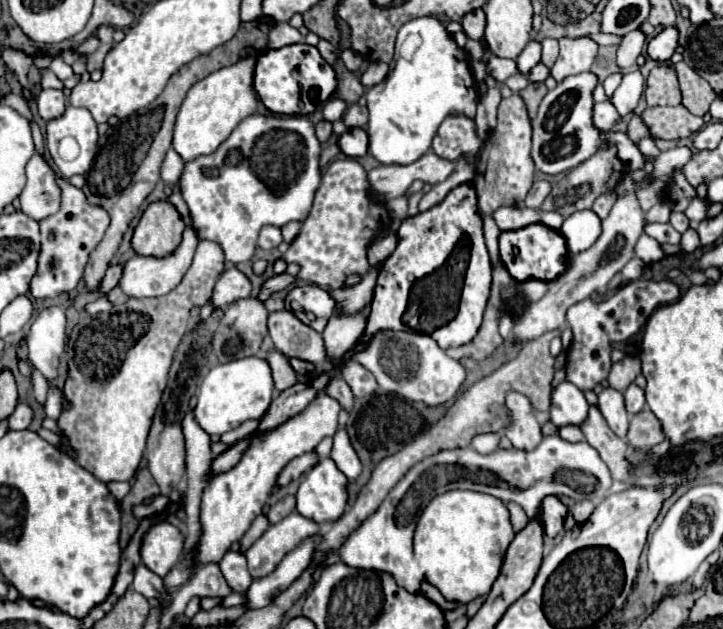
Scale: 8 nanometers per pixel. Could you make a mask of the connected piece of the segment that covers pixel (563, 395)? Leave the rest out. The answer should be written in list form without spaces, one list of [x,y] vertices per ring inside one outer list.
[[[563,381],[555,391],[551,399],[551,423],[557,427],[565,425],[583,425],[583,419],[587,419],[589,403],[585,401],[583,391],[579,391],[573,383]]]

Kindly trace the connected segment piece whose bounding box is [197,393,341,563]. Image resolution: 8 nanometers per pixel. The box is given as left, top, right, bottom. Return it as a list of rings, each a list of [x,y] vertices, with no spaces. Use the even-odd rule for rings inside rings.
[[[329,395],[315,397],[309,407],[285,421],[281,427],[257,435],[251,441],[251,447],[243,453],[241,461],[229,469],[227,473],[215,475],[207,481],[207,487],[203,491],[201,499],[201,525],[203,535],[197,545],[197,563],[219,563],[219,559],[227,553],[229,545],[233,541],[239,541],[243,533],[249,529],[249,525],[255,521],[255,517],[261,513],[263,505],[267,503],[271,489],[277,483],[277,477],[281,469],[297,455],[303,455],[307,451],[313,451],[323,437],[331,437],[337,431],[337,415],[341,411],[341,405],[337,399],[331,399]]]

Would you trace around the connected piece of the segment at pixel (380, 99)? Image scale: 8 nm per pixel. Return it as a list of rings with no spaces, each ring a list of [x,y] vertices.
[[[437,17],[411,19],[399,29],[395,57],[389,63],[385,81],[367,91],[369,151],[385,165],[413,163],[431,149],[431,141],[445,117],[463,115],[475,119],[477,101],[477,81],[465,49],[457,45]]]

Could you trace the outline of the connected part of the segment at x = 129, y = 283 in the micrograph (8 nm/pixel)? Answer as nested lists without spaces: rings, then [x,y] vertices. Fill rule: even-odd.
[[[191,227],[185,229],[183,233],[183,241],[181,245],[175,249],[175,253],[167,255],[167,257],[143,257],[143,255],[135,255],[131,257],[125,265],[123,265],[123,275],[119,279],[119,287],[127,297],[159,297],[169,293],[175,285],[181,283],[185,271],[191,265],[191,259],[195,255],[195,247],[197,247],[197,235]]]

